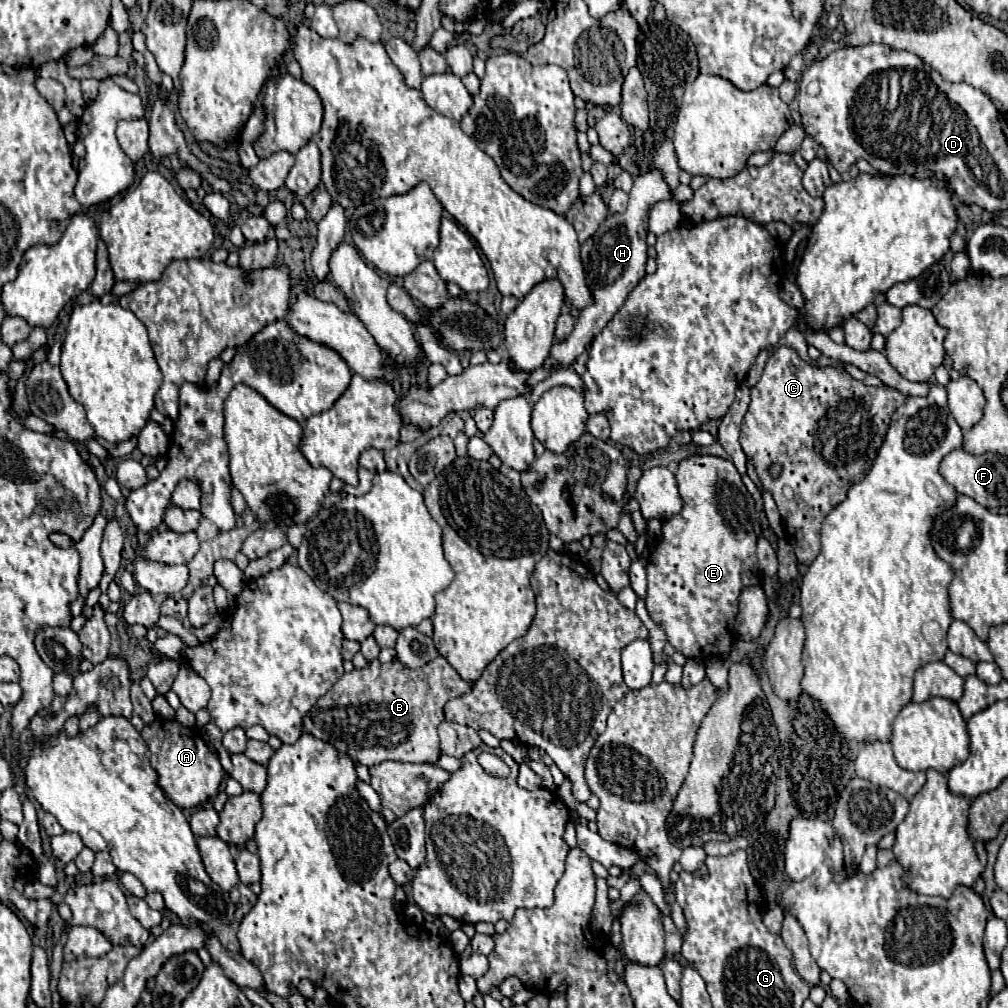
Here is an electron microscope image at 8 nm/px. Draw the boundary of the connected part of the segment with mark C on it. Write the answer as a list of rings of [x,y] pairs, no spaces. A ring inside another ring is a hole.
[[[782,345],[770,355],[760,381],[752,387],[752,401],[742,421],[740,445],[744,453],[754,459],[756,473],[764,489],[774,497],[786,533],[796,543],[792,547],[800,563],[810,565],[816,559],[820,551],[820,525],[824,517],[846,497],[850,485],[860,481],[870,469],[876,449],[884,441],[888,421],[896,407],[900,407],[904,401],[906,395],[894,387],[868,387],[862,381],[852,379],[842,367],[816,367],[806,363],[792,347]],[[772,463],[782,465],[782,475],[778,479],[770,477],[768,473]]]

